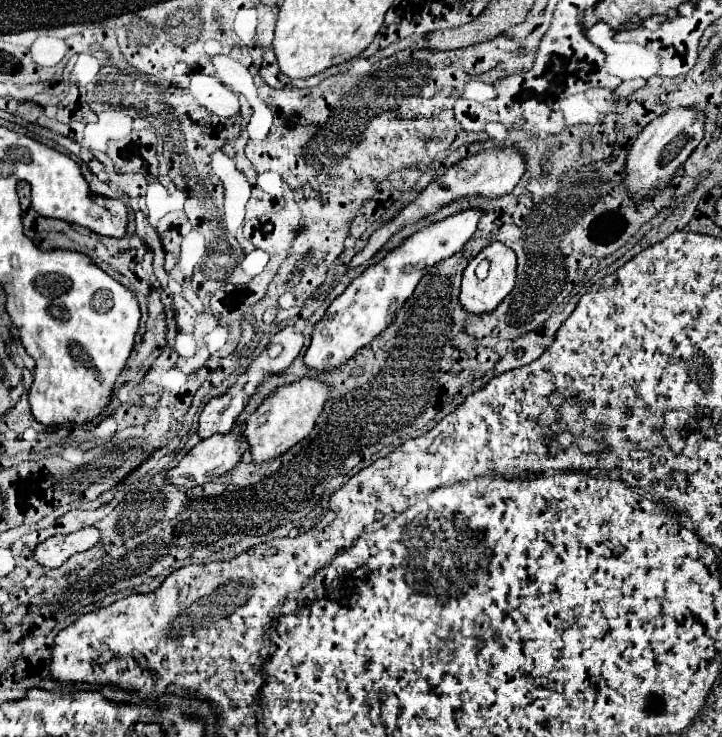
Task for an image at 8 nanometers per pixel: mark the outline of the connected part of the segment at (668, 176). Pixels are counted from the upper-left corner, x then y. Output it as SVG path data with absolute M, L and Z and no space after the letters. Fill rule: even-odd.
M678 106L654 118L638 134L636 142L630 148L628 162L626 162L626 172L628 172L626 188L630 190L634 200L646 198L654 188L666 186L672 180L676 168L684 164L686 158L694 152L694 148L702 142L704 122L706 122L706 114L702 110L694 106Z

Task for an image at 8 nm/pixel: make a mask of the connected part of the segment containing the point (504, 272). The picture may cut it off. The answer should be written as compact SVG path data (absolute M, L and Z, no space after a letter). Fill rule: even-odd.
M492 242L488 244L484 250L480 250L466 266L464 270L464 278L462 278L462 292L460 292L460 304L468 310L468 312L474 312L474 314L482 314L482 312L490 312L494 310L514 288L514 282L516 282L516 254L504 246L504 242ZM488 258L490 260L490 272L484 280L480 280L474 270L478 266L480 260Z

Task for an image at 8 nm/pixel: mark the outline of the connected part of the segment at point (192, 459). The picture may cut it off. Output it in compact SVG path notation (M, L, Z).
M236 422L228 434L216 434L208 440L200 440L192 450L188 450L186 456L178 462L178 466L168 472L168 480L178 486L188 486L188 488L210 482L218 478L220 474L232 470L232 466L236 466L242 460L244 450L248 450L248 446L244 446L244 424Z

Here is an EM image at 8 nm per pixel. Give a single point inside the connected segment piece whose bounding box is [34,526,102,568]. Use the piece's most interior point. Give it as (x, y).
(53, 552)

